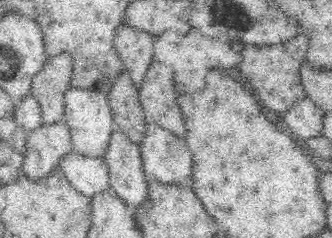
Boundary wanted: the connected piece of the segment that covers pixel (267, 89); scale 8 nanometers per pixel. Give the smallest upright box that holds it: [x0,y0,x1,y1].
[239,35,309,111]

